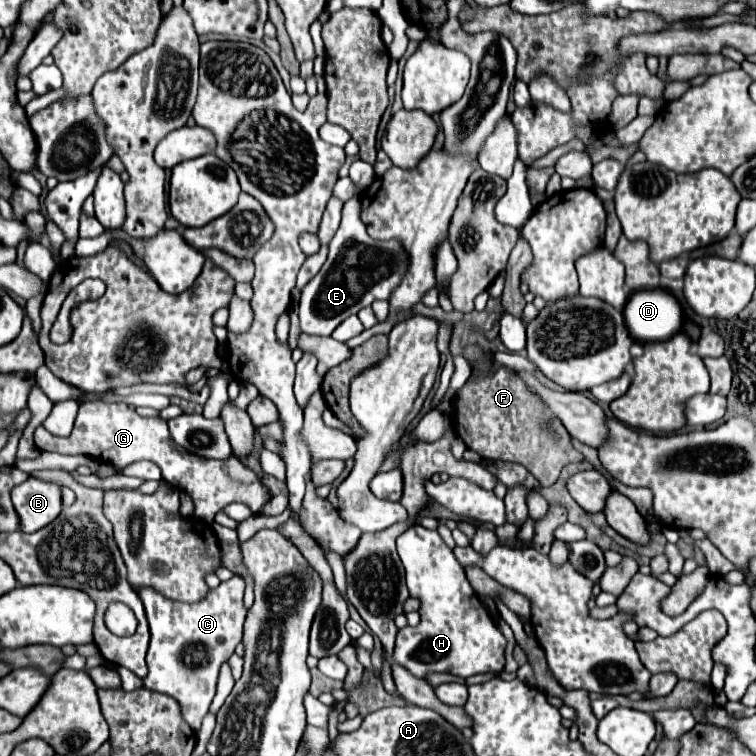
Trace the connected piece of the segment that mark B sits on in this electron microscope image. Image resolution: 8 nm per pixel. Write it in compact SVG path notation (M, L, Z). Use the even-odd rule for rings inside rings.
M30 476L26 482L14 486L12 490L12 502L20 516L20 528L22 532L36 532L50 524L62 510L62 486L56 482L46 482L36 476Z

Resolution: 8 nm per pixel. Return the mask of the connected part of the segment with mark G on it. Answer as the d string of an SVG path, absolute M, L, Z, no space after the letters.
M82 402L74 430L68 438L52 436L44 426L34 430L34 444L42 452L58 454L84 454L96 462L110 462L116 468L124 468L136 460L156 462L162 470L162 478L186 492L194 502L194 518L210 524L214 514L232 502L244 502L254 514L260 514L262 506L270 500L268 490L262 486L260 478L248 470L238 458L230 456L228 460L208 460L196 454L190 454L178 446L168 432L168 424L162 418L142 418L130 410L124 402Z

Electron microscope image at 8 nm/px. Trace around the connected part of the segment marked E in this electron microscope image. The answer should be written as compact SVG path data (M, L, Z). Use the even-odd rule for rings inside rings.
M352 198L342 208L342 222L330 240L330 254L320 272L304 286L300 298L300 328L304 334L330 336L332 330L360 308L370 306L374 300L390 300L390 294L402 274L406 274L406 250L398 240L378 242L366 234L360 220L360 200Z

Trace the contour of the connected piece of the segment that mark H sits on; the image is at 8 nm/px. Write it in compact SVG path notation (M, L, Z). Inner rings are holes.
M416 524L416 526L408 528L402 536L398 536L396 546L398 546L400 560L406 568L406 584L408 584L410 596L420 598L422 606L418 610L420 624L414 628L398 630L392 660L396 664L400 664L402 668L406 668L416 678L426 678L430 672L450 672L450 674L456 674L462 678L468 678L472 674L482 674L482 672L500 674L504 670L504 662L506 662L504 660L506 638L502 636L502 632L496 628L496 624L488 616L478 594L472 590L472 586L464 574L464 568L458 564L452 550L448 546L444 546L444 540L440 538L440 534L436 530L426 530L424 526Z

